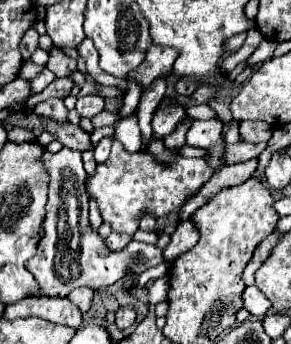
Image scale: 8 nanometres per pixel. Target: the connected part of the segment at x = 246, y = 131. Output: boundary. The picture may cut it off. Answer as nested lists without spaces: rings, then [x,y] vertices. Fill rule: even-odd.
[[[241,121],[241,125],[239,125],[241,139],[245,139],[249,143],[269,141],[271,133],[273,133],[273,129],[269,125],[265,125],[265,121]]]

